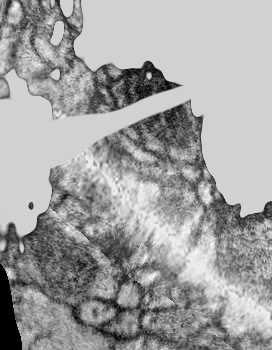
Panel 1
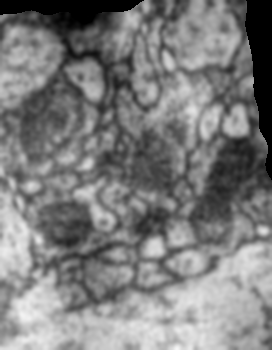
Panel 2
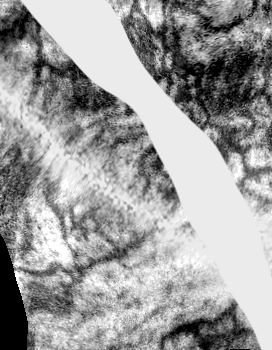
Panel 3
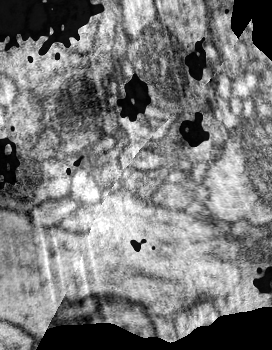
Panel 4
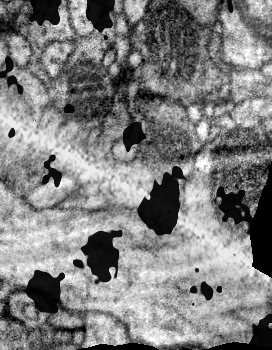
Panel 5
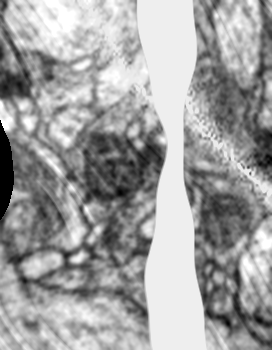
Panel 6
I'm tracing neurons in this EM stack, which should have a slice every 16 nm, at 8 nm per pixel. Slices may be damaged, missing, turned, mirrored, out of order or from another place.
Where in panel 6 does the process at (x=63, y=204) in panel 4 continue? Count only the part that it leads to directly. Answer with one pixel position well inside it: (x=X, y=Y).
(x=39, y=265)

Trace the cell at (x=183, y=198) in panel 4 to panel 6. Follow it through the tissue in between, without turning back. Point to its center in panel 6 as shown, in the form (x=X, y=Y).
(x=220, y=304)

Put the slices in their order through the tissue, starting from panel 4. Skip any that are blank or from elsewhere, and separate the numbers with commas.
4, 3, 1, 2, 5, 6

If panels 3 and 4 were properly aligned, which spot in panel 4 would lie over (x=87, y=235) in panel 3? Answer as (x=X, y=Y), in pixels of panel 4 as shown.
(x=177, y=186)

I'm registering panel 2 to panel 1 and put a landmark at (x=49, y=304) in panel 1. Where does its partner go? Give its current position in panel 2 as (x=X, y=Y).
(x=234, y=257)

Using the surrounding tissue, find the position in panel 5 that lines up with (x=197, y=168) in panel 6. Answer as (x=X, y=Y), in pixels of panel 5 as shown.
(x=144, y=92)

